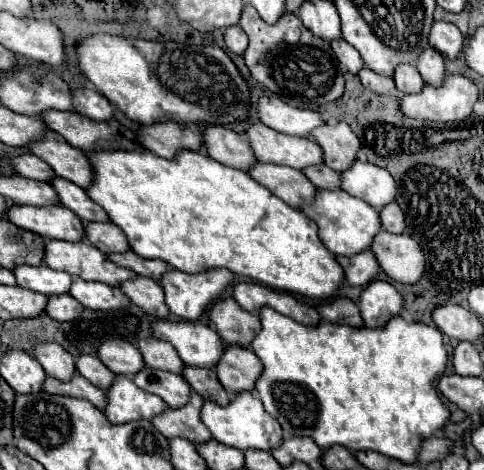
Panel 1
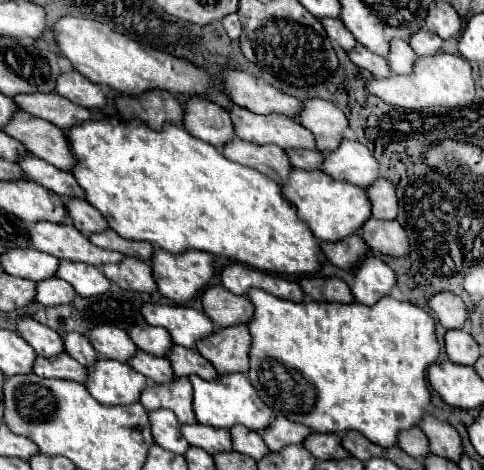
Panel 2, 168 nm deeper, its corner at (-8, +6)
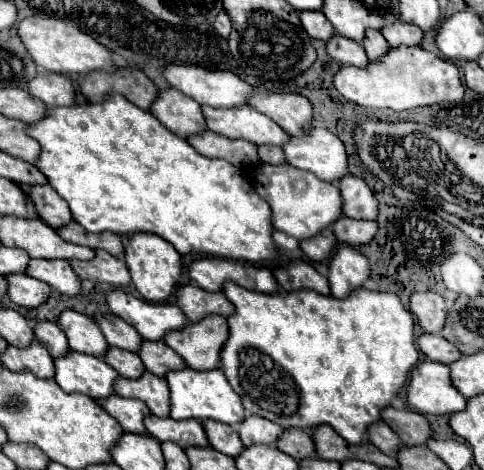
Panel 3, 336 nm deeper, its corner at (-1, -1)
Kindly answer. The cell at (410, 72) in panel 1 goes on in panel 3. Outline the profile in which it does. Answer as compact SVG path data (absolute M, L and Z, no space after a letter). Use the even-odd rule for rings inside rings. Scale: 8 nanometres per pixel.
M369 30L365 34L363 48L365 48L369 60L377 60L379 56L383 56L389 50L389 44L385 44L385 38L383 38L383 34L379 30Z

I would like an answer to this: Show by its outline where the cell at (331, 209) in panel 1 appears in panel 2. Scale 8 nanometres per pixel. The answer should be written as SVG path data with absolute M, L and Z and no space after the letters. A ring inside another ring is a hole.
M292 169L292 177L288 179L286 185L282 185L282 191L286 199L296 205L298 217L304 219L316 239L320 241L340 241L344 237L350 237L352 233L360 231L360 225L372 217L370 211L370 201L364 189L336 181L328 177L324 171L304 171L304 169Z

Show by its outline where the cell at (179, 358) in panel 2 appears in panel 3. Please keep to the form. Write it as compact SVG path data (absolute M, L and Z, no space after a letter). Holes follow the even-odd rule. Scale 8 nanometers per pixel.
M143 340L137 356L141 358L145 370L149 370L157 376L165 376L171 370L185 368L185 362L169 346L165 346L165 342Z

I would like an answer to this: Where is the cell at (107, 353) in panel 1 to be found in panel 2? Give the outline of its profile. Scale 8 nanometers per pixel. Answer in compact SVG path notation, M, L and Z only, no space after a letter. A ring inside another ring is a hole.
M98 325L90 331L90 343L98 351L100 357L114 359L114 361L130 361L136 355L134 341L128 337L124 329L114 325Z

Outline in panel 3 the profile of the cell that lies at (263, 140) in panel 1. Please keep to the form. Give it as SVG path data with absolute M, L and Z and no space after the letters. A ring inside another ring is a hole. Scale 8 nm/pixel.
M201 106L209 130L227 138L243 138L253 144L275 144L283 146L289 140L289 134L281 130L265 114L257 112L251 106L245 108L213 108Z

